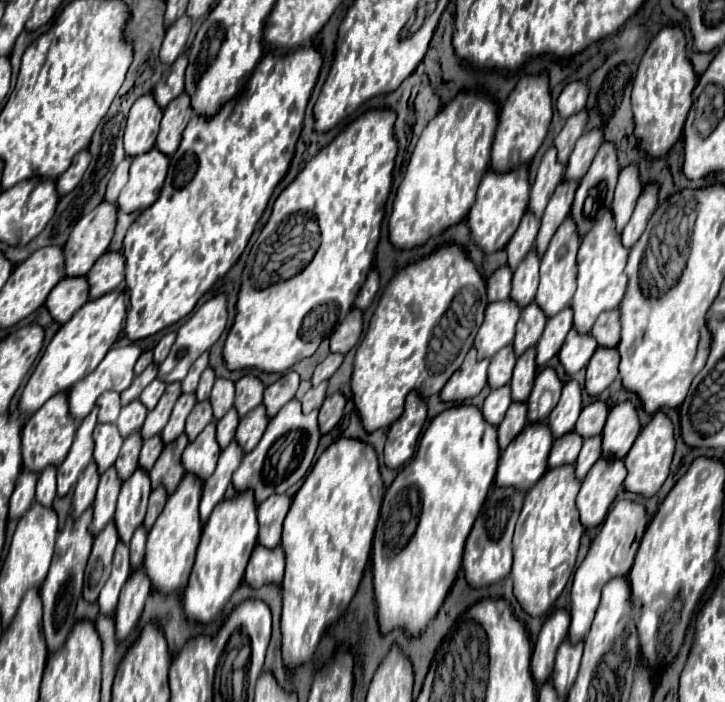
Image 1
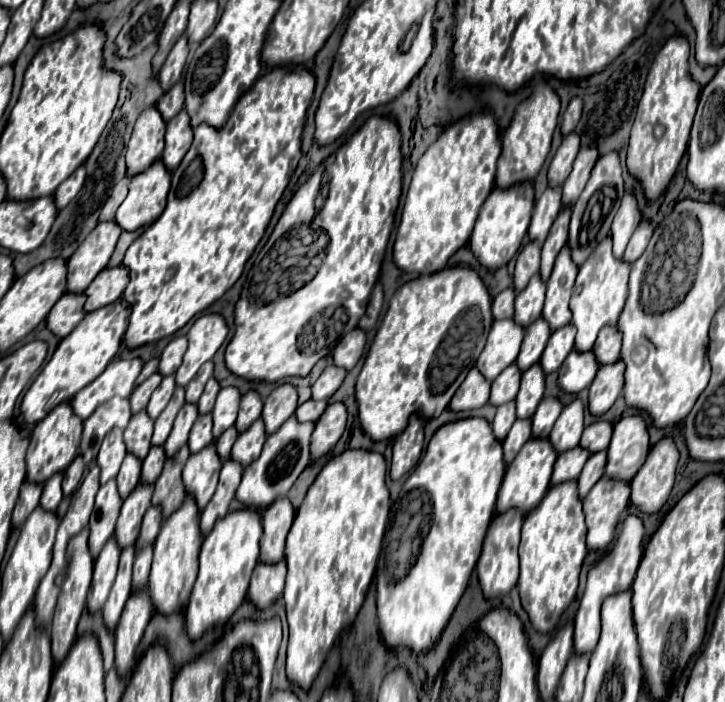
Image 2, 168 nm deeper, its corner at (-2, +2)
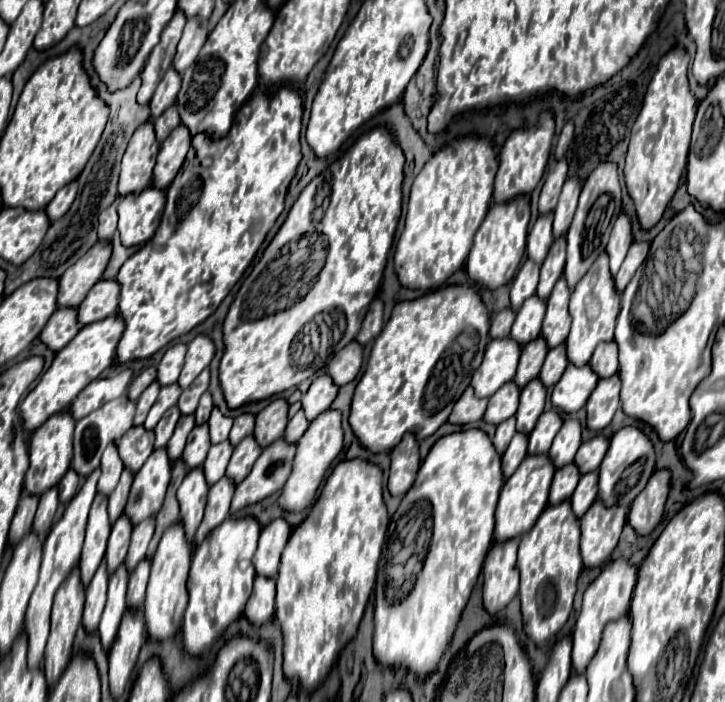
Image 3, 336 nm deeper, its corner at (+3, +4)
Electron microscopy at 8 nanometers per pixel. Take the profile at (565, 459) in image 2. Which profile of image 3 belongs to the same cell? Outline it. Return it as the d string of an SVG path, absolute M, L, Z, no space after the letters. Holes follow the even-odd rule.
M571 463L567 467L561 467L555 471L553 483L551 483L551 495L549 495L549 505L559 505L563 501L569 501L577 483L581 479L581 473L577 467Z

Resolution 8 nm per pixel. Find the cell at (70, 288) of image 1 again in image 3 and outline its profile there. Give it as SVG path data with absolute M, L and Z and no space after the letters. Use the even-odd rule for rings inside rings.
M59 307L59 309L51 315L51 319L47 321L47 325L45 325L45 329L41 331L39 339L41 339L53 353L57 353L57 351L61 351L61 349L77 335L77 331L81 329L77 323L79 323L79 321L77 321L77 311L75 311L75 309Z

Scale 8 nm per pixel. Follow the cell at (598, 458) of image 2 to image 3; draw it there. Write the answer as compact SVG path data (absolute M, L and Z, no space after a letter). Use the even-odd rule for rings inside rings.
M587 473L581 477L573 497L571 497L571 505L573 505L573 513L577 519L581 519L581 515L585 515L585 511L593 505L593 501L597 499L597 473Z

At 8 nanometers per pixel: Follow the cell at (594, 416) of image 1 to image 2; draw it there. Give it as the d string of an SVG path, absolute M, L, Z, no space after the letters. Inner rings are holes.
M600 417L598 421L594 421L588 427L584 427L580 445L584 449L588 449L590 453L596 453L596 451L602 451L602 449L608 447L610 437L612 437L612 423L608 423L606 419Z

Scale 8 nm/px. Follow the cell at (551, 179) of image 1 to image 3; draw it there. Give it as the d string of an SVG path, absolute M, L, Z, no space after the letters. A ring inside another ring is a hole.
M553 215L539 217L537 223L533 225L529 237L527 237L527 255L533 259L537 265L545 261L545 255L549 253L549 247L553 243L553 233L551 233L551 221Z

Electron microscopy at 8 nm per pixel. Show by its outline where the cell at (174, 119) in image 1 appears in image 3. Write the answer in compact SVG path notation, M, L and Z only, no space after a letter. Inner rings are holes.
M179 125L161 145L157 155L157 165L153 171L153 187L167 189L169 183L175 179L177 171L181 169L185 155L189 151L191 135L185 125Z

